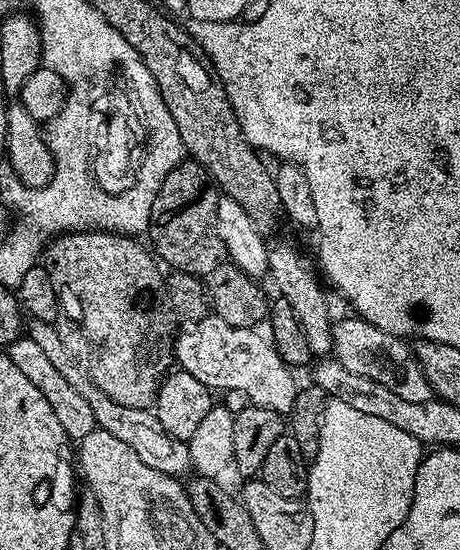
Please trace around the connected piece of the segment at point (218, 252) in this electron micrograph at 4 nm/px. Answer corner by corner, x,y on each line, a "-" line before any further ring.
206,188
193,203
150,227
149,237
151,236
154,246
152,249
158,259
165,266
167,264
166,267
172,271
191,273
205,278
217,266
226,263
225,242
218,232
217,223
219,198
220,193
216,189

